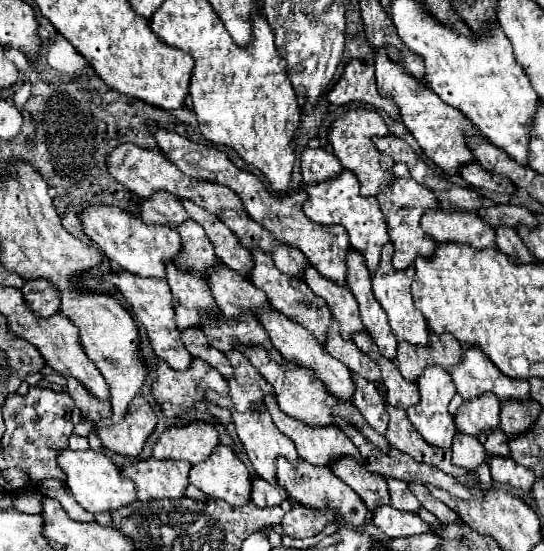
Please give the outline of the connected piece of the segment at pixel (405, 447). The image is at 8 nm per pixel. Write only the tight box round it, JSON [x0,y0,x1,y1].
[386,407,468,477]

